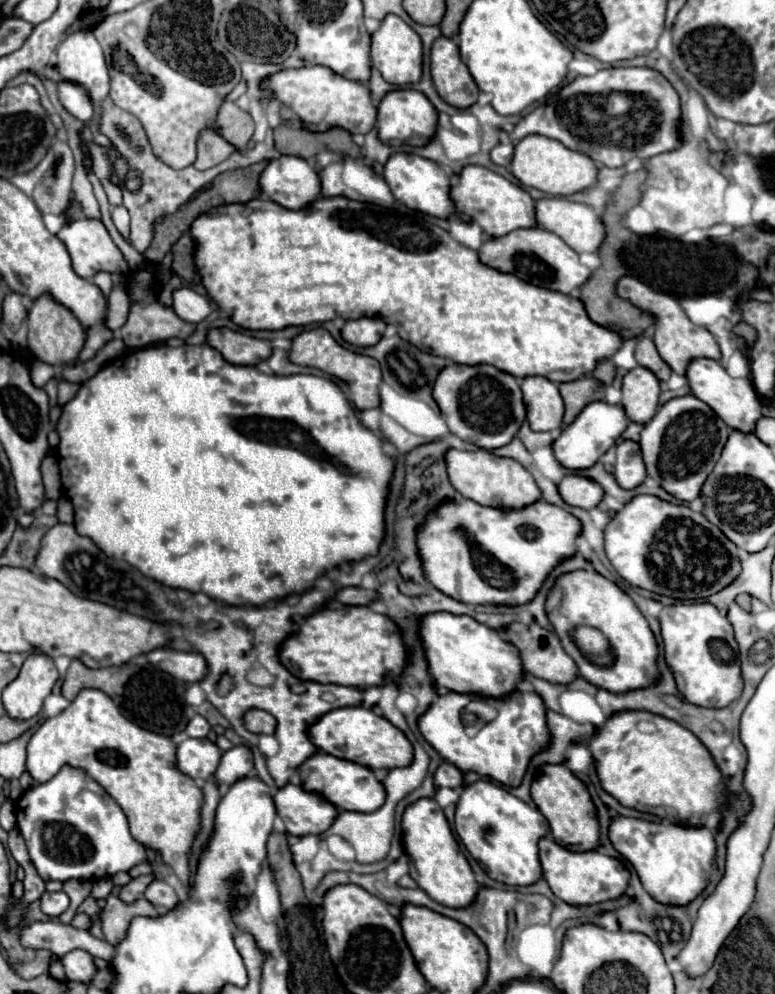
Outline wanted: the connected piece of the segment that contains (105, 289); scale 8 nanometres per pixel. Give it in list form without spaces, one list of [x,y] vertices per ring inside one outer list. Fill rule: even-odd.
[[[99,272],[99,274],[93,278],[93,282],[101,288],[101,292],[103,292],[105,296],[109,296],[111,286],[113,286],[113,276],[111,276],[111,274],[107,274],[107,272]]]

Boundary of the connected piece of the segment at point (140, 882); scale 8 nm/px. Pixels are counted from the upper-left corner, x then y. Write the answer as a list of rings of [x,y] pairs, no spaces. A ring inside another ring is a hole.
[[[147,874],[147,876],[137,876],[133,878],[129,884],[125,884],[119,892],[119,898],[125,902],[125,904],[133,904],[135,900],[139,900],[145,892],[145,888],[153,882],[153,876]]]

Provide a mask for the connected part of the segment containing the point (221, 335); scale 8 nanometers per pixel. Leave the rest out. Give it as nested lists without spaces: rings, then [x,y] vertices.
[[[229,328],[209,330],[207,342],[215,350],[219,350],[227,362],[237,366],[255,366],[267,360],[267,356],[271,356],[269,340],[259,340]]]

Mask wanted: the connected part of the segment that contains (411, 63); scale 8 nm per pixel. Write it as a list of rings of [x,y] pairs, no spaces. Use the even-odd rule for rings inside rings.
[[[387,14],[381,22],[379,30],[371,34],[371,60],[373,66],[383,74],[383,78],[393,86],[415,84],[421,80],[423,74],[423,44],[419,34],[399,16]]]

